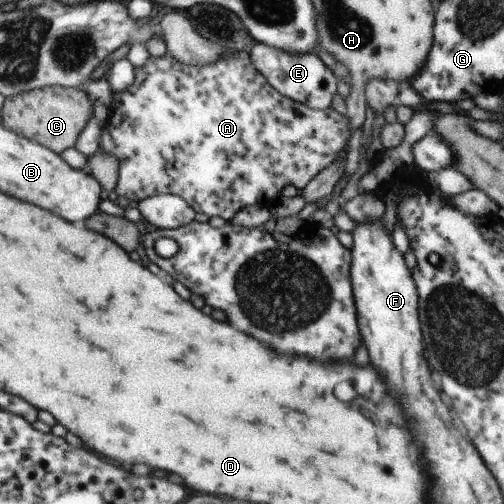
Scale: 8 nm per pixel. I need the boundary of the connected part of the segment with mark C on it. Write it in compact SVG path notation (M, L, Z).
M61 85L35 89L4 101L1 112L5 126L31 140L61 154L67 148L75 148L79 135L94 115L93 104L83 90Z

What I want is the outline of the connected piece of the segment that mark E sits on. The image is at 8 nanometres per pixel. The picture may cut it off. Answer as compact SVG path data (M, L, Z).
M258 42L249 53L259 72L262 72L263 76L266 76L267 80L286 97L308 104L314 109L328 109L333 104L339 80L333 69L331 70L321 60L318 50L308 53L291 53Z

